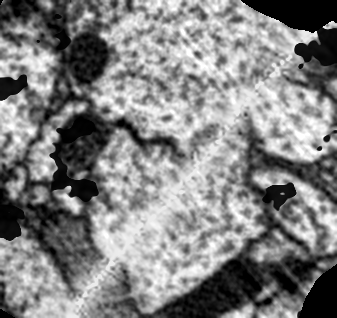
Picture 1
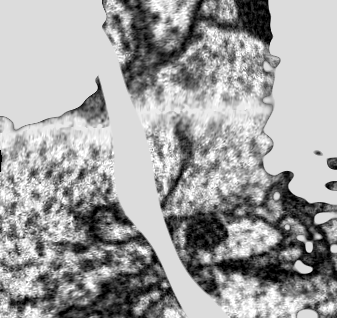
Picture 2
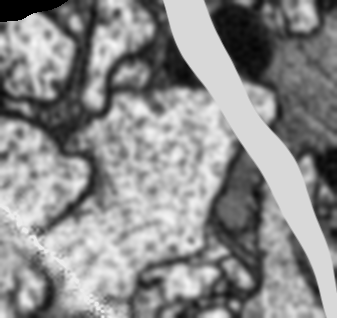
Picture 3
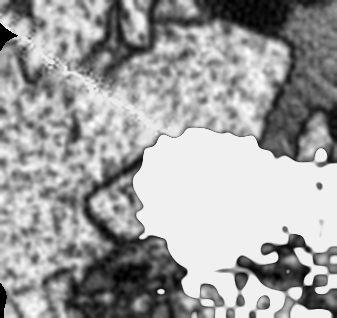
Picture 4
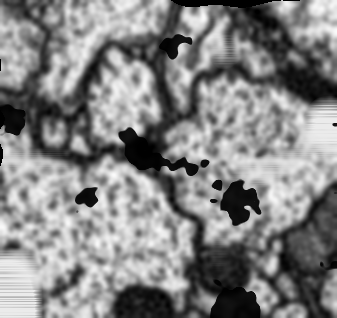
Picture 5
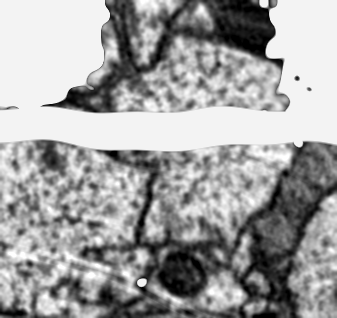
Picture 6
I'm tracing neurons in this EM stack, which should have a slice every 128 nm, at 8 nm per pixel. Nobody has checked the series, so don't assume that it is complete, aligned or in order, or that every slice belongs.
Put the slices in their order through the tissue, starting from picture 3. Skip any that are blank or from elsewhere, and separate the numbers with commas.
3, 4, 2, 6, 1, 5

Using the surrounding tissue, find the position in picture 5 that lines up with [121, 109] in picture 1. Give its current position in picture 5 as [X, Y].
[169, 253]

